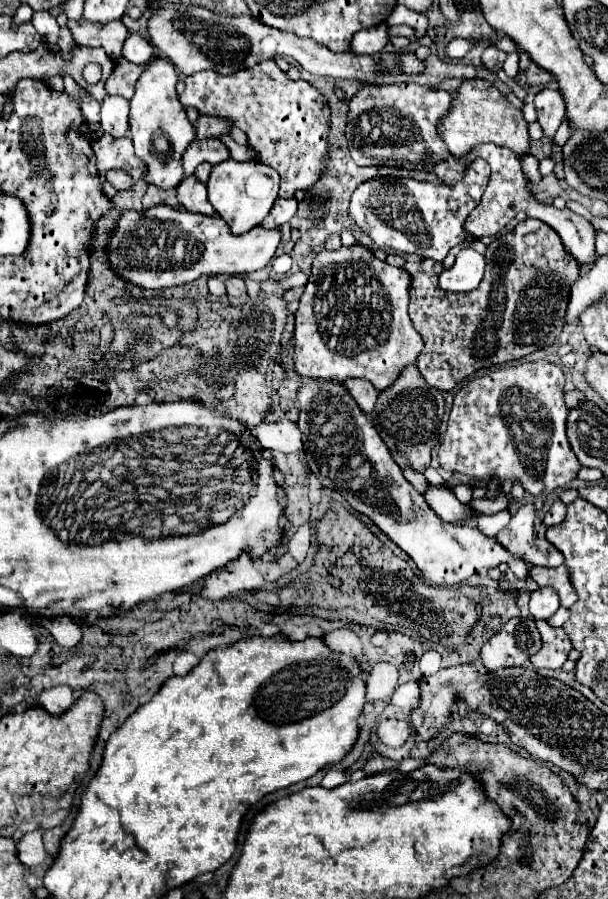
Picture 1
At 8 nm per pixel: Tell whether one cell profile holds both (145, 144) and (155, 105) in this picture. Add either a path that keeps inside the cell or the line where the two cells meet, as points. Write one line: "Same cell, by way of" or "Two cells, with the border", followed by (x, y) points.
Same cell, by way of (149, 125)

